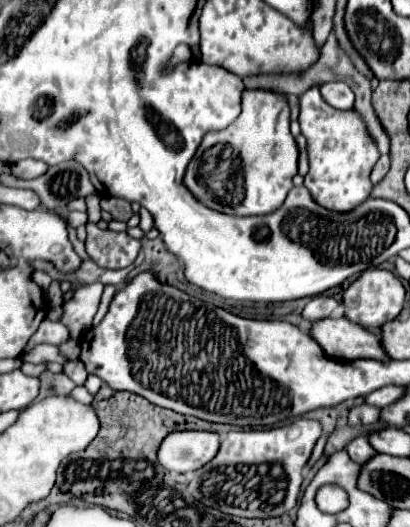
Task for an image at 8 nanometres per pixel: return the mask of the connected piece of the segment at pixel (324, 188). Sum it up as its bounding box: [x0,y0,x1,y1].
[299,85,379,213]

